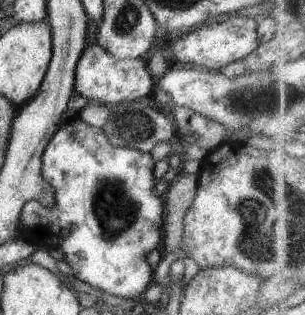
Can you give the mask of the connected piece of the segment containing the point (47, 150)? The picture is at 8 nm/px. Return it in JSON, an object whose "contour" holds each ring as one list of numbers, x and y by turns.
{"contour":[[71,118,62,122,55,131,55,134,48,140,44,148,40,170,45,182,52,188,56,201,51,207,46,207,36,200,25,202,25,226,41,226,41,228,51,228,53,226,53,230,59,230,55,234,59,238,57,240,57,247,60,248,65,262,70,266,74,274,73,276,77,280,87,282,93,288,99,288,99,290,103,290,107,294,113,294,113,296,119,296,119,298,140,299,143,292,152,284,153,269,147,264,145,257,154,248,162,249,162,224,164,221,163,194,158,195,153,190,153,186,155,186,157,180,154,179,154,162,152,161,150,152,141,152,129,147,114,147,100,128,89,126,89,124,79,118]]}

